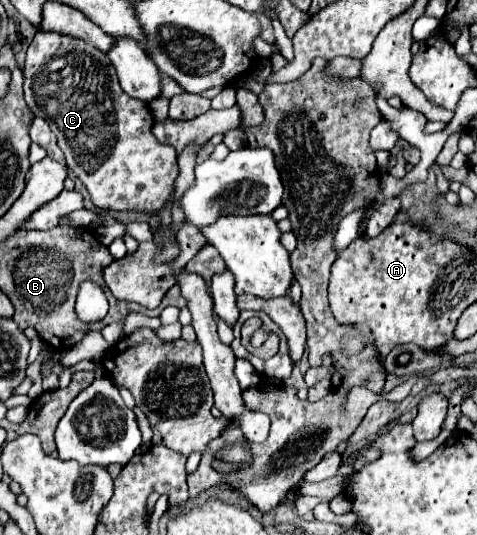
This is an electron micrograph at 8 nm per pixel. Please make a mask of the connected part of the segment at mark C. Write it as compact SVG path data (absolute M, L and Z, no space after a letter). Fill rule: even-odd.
M37 31L25 57L23 67L25 101L35 117L43 117L51 131L57 135L57 143L65 153L67 167L89 189L91 199L101 209L139 209L161 213L161 225L167 229L171 215L167 209L173 183L177 179L177 153L169 145L157 143L151 135L153 115L147 103L133 99L121 91L117 75L107 55L93 45L81 43L69 35L57 35L49 31Z

